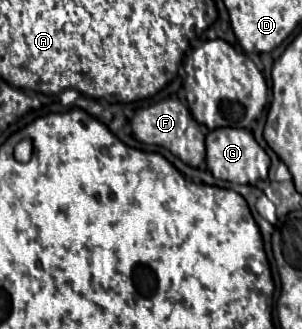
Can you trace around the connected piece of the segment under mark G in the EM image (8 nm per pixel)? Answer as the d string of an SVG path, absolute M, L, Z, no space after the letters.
M223 127L207 135L207 167L215 179L241 183L241 185L255 185L257 181L267 179L269 157L249 131Z

